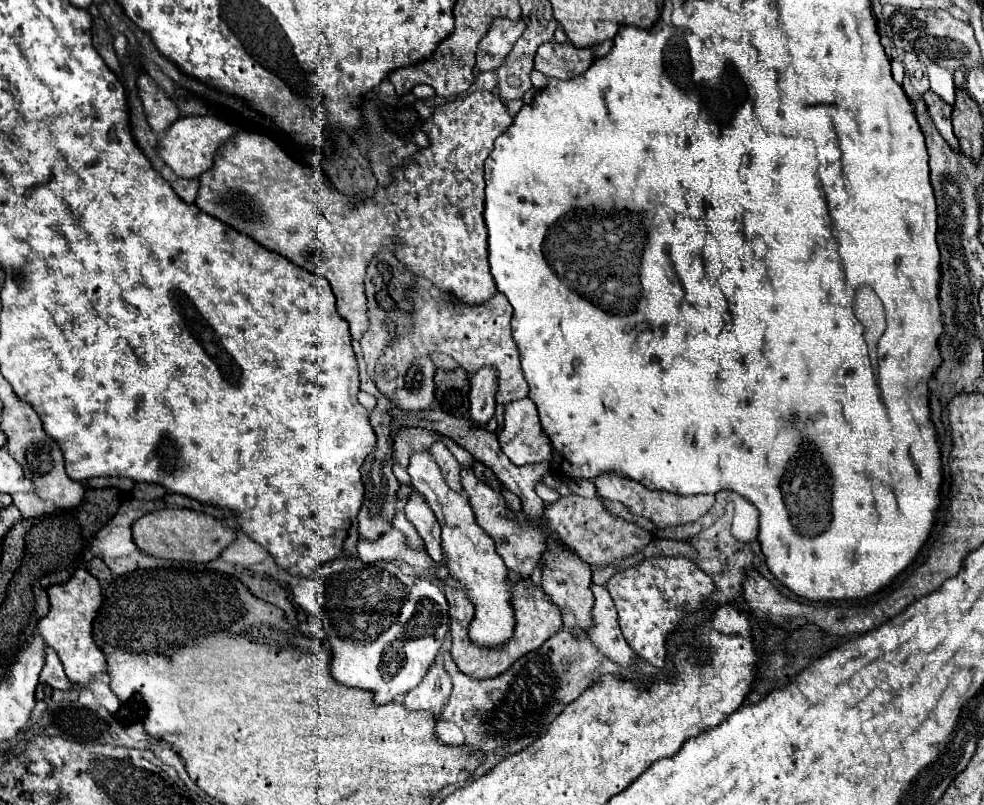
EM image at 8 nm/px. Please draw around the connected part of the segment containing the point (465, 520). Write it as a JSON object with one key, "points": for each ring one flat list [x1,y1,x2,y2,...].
{"points":[[430,452,412,454,408,474,412,478,412,486,424,494,426,502,438,518,438,524,442,526,444,566,448,568,450,576,458,580,460,586,468,592,468,600,476,604,476,614,468,628,470,640,480,648,496,648,504,644,504,640,508,640,508,636,514,632,516,618,512,616,512,592,508,592,508,568,496,554,494,540,476,524,468,498,462,492,454,492,446,486]]}

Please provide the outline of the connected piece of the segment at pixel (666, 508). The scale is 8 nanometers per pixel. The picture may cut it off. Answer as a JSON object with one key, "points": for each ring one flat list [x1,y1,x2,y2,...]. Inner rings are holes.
{"points":[[600,474,596,478,596,490,600,496,608,498,608,500,618,500,622,502,632,514,636,516,644,516,650,522,654,522,658,528,666,528,666,526,680,526,680,524,688,524,698,520,700,516,704,516,710,506,714,504,714,496,710,494,698,494,698,496,678,496,678,494,668,494,668,492,656,492,656,490,648,490,642,484,616,476,616,474]]}

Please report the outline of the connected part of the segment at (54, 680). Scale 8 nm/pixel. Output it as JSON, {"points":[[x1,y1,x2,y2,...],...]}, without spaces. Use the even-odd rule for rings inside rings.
{"points":[[48,646,44,648,44,668,40,672,40,682,48,684,54,690,70,690,72,688,72,684,68,682,68,678,64,674,60,658]]}

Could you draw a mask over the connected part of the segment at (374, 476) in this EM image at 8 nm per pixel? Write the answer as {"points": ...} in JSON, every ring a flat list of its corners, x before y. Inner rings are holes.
{"points":[[364,380,360,384,362,384,362,391,366,390,367,393,378,398,376,408,370,412,370,424,372,424,372,428,376,432,378,446,376,446,376,452,372,456,368,456,364,466,362,466,362,484,366,488,366,494,364,494,362,508,358,512,358,532,360,532,360,536,364,540,376,542,382,534,390,532,392,526,394,526,394,528,398,528,406,536,406,544,408,544,410,550,426,550,424,542,420,540,420,534,414,528,414,524,410,524,406,520,402,510,396,512,396,494,398,494,400,484,398,484,398,480,396,480,396,476,392,472,392,448,388,446,388,436,390,436,390,426,392,426,392,416,388,416,388,399,379,392,375,383,370,384,370,380,368,382],[392,516,394,516,394,520,392,520]]}

